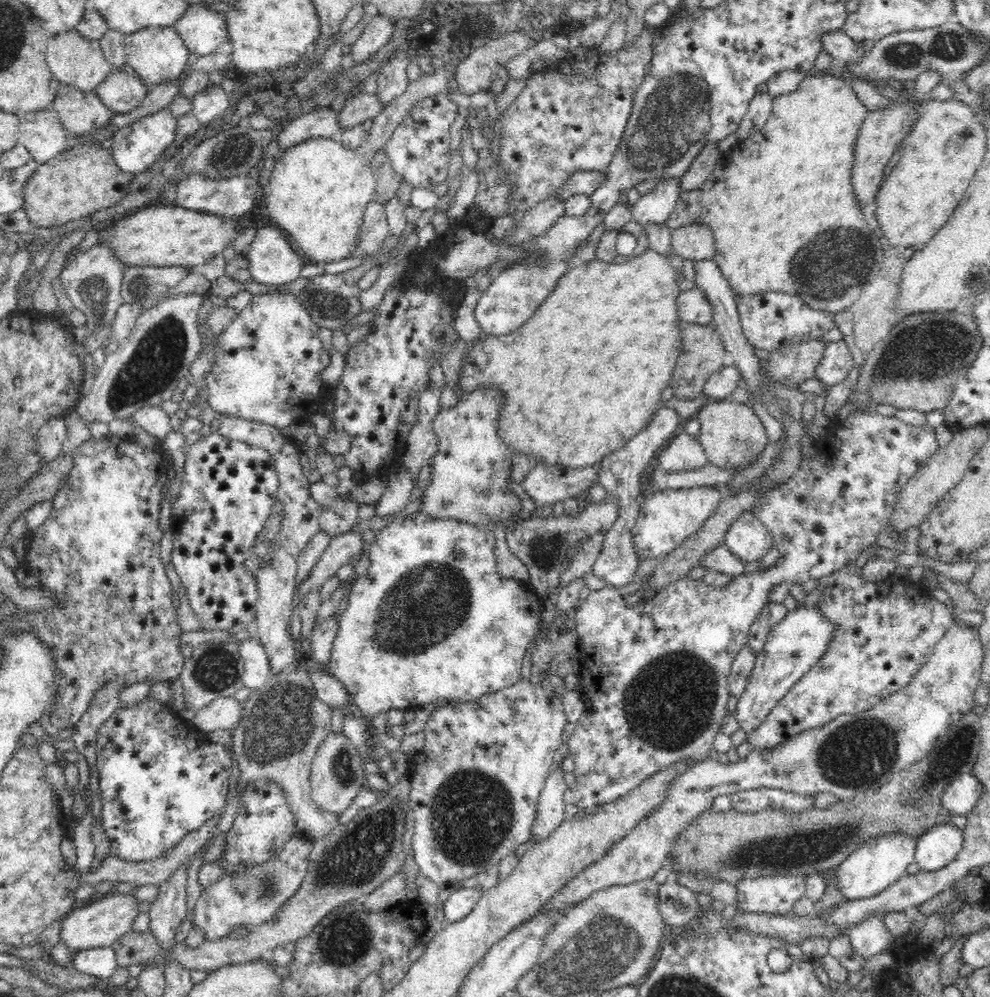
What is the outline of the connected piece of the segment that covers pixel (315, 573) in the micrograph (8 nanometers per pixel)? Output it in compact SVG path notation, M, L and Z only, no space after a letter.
M350 532L330 539L329 545L323 549L324 554L320 555L318 562L310 570L308 580L300 584L297 592L300 599L309 592L320 591L330 577L335 576L342 566L350 563L352 556L362 555L363 547L364 541L360 533Z

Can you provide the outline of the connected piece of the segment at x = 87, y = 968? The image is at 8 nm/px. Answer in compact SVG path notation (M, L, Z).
M112 945L89 948L71 953L71 968L75 972L92 974L99 979L111 981L119 964Z

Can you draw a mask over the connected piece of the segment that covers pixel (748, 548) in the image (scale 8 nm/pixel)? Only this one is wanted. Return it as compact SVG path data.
M748 511L732 522L724 545L746 564L761 561L774 545L774 538L754 513Z

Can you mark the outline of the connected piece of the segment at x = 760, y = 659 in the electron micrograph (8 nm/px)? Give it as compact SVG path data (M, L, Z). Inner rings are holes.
M817 606L798 607L793 612L772 627L764 650L757 655L748 687L740 696L735 710L735 719L739 727L750 736L764 720L770 711L794 687L794 684L806 676L813 666L822 658L834 625L824 619Z

